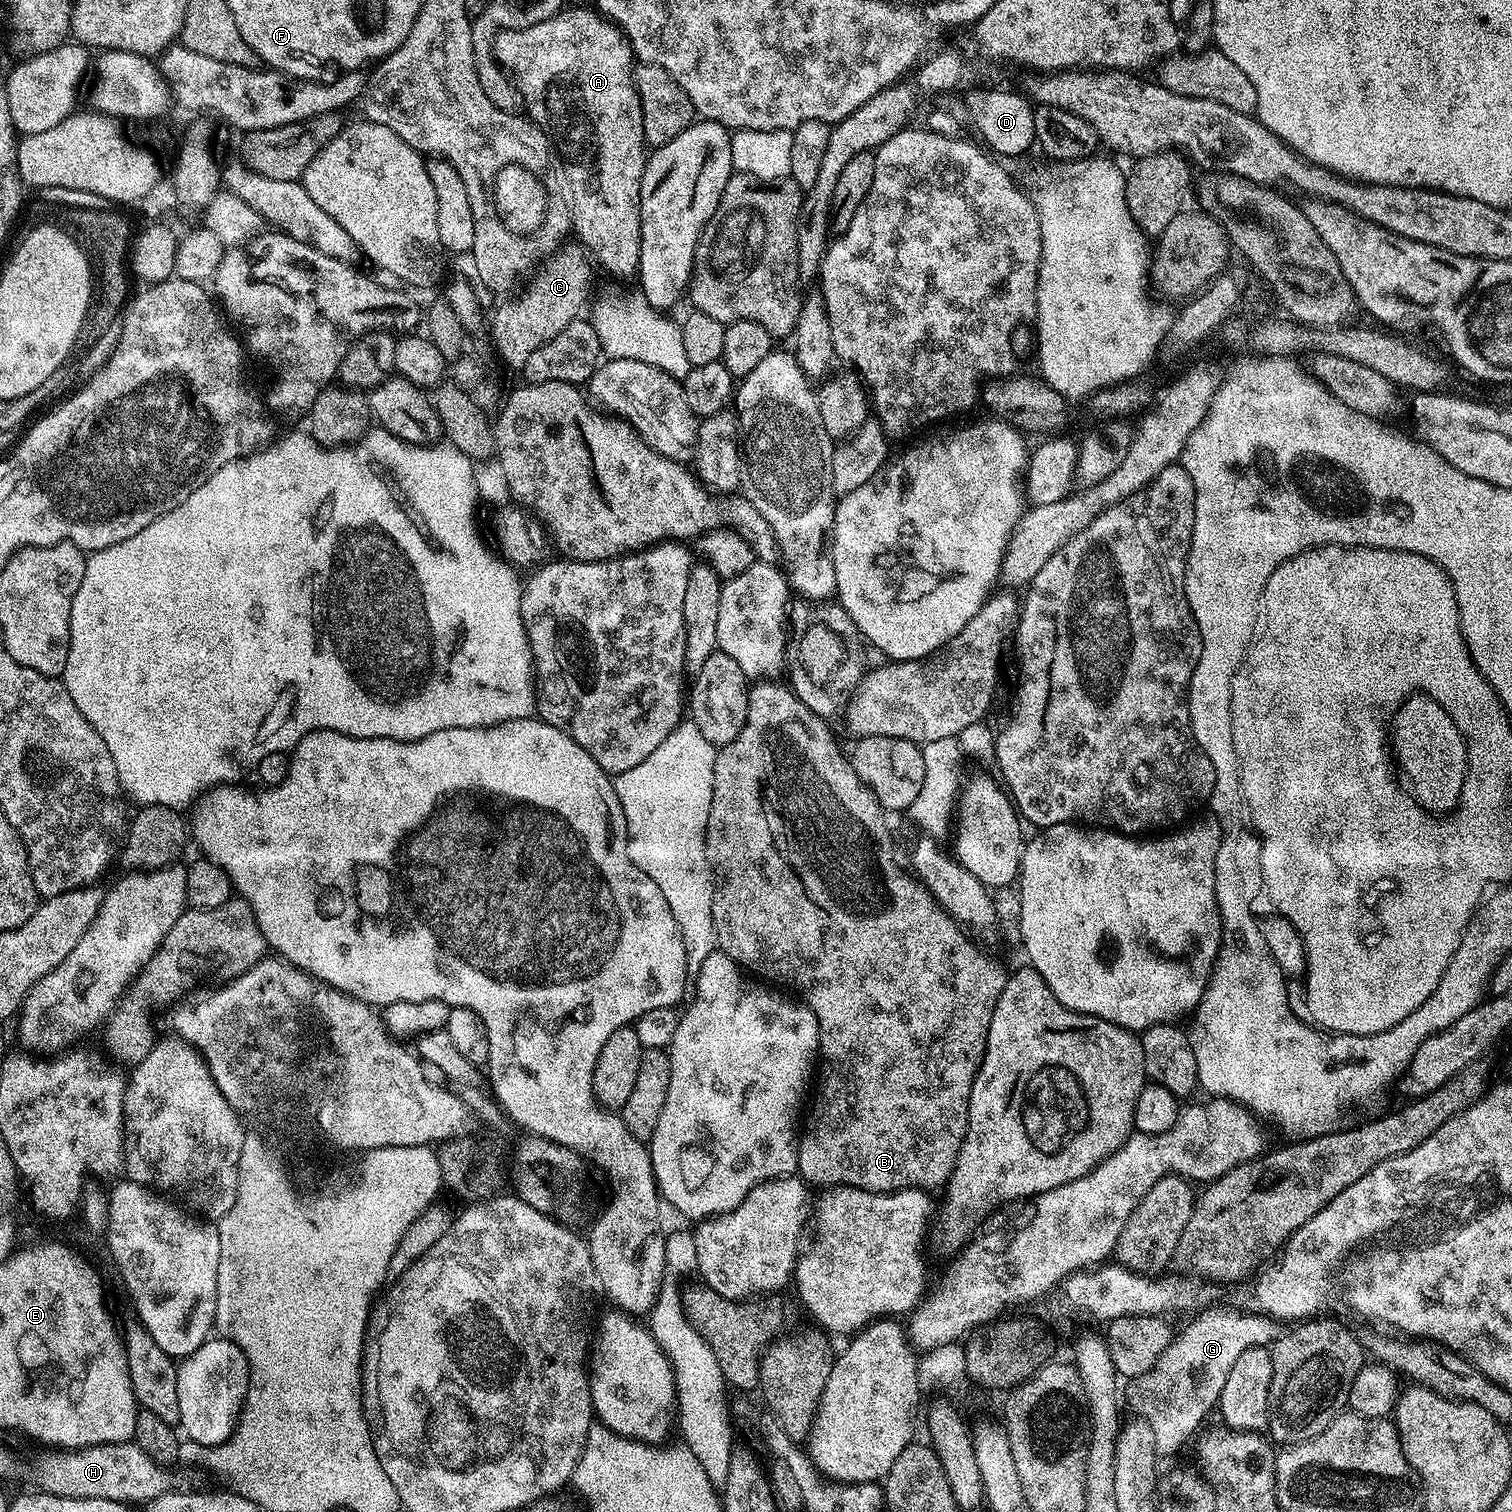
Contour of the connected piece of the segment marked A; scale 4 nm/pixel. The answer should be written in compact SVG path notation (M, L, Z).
M564 6L561 7L557 16L546 18L546 22L527 24L524 28L505 28L504 31L496 33L496 37L492 42L492 55L496 57L496 63L508 73L512 83L516 85L516 88L522 94L524 112L528 119L537 124L547 134L559 158L561 156L564 159L564 170L569 180L567 180L567 183L569 185L572 183L576 187L573 192L572 189L570 192L570 207L572 209L572 228L574 232L580 235L577 236L579 241L591 253L599 267L601 264L606 271L613 272L616 276L635 277L640 267L640 191L642 190L646 145L644 142L642 106L638 98L638 90L632 81L634 57L632 48L628 44L628 39L624 37L624 31L616 24L613 24L607 16L597 11L595 7L568 8L568 6Z

